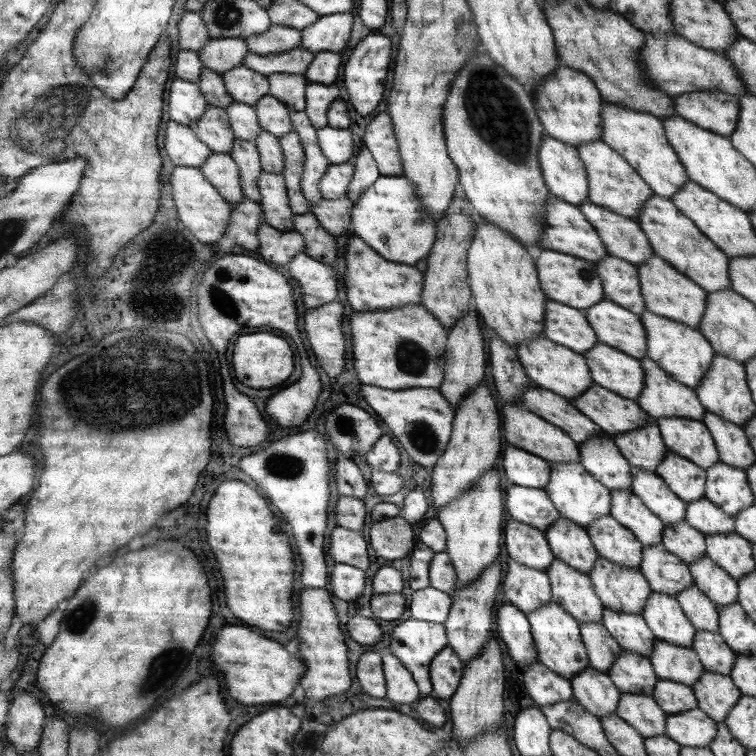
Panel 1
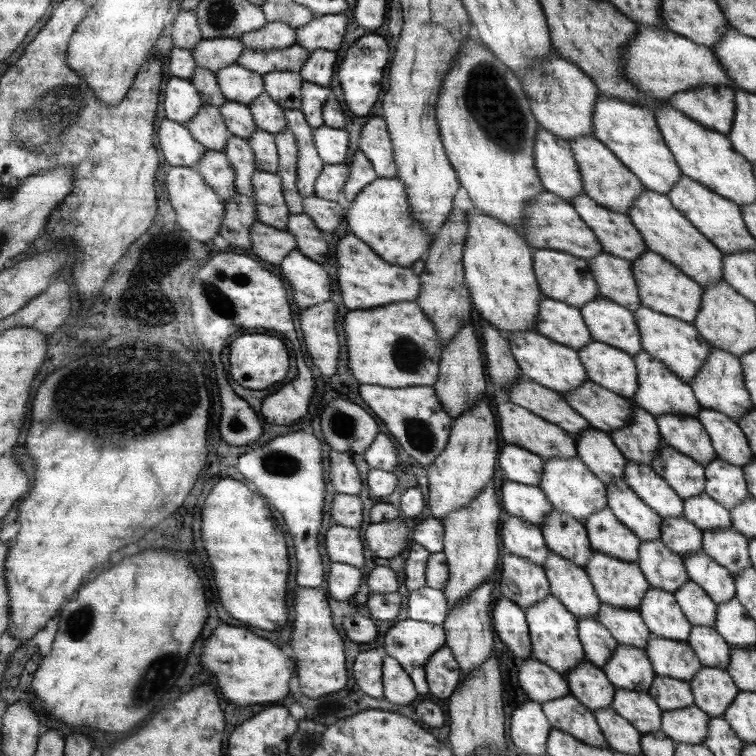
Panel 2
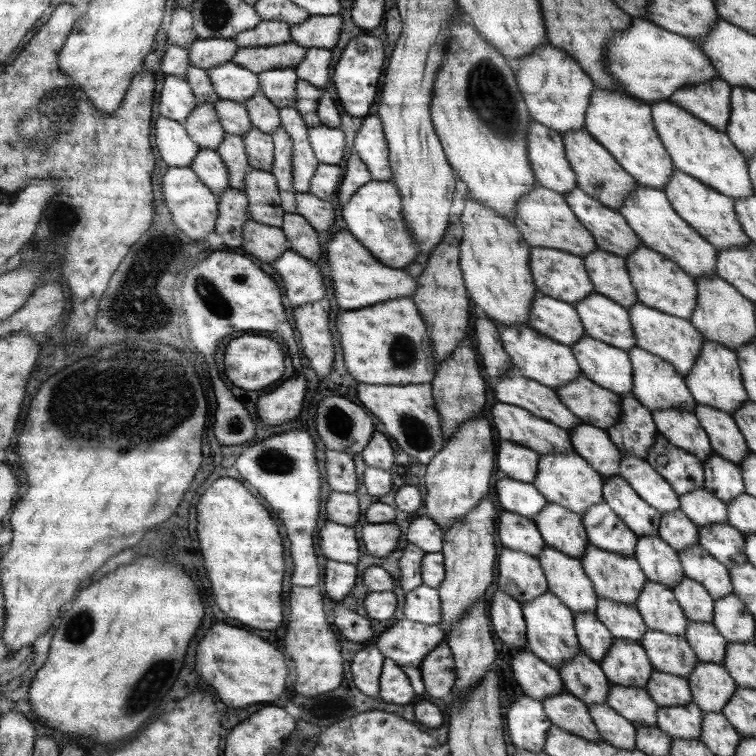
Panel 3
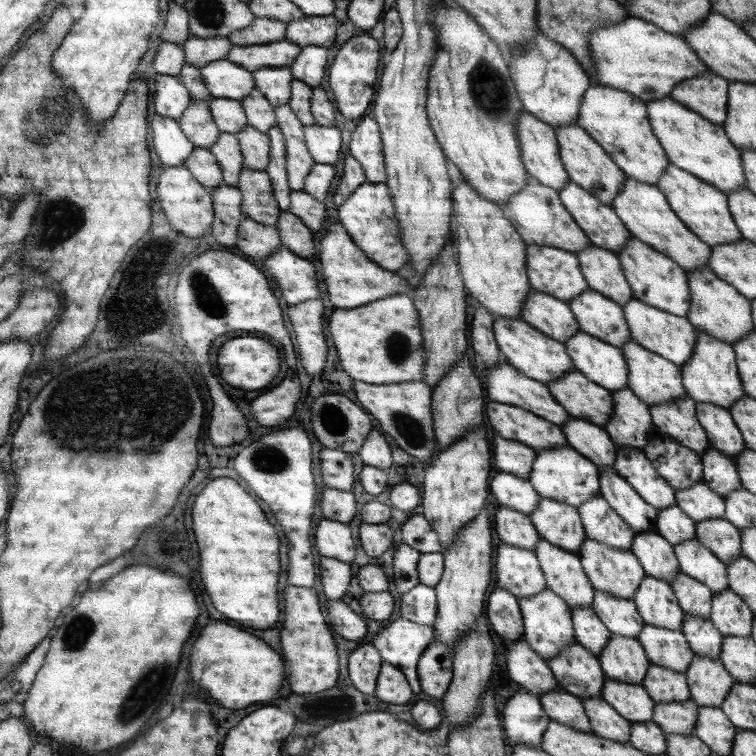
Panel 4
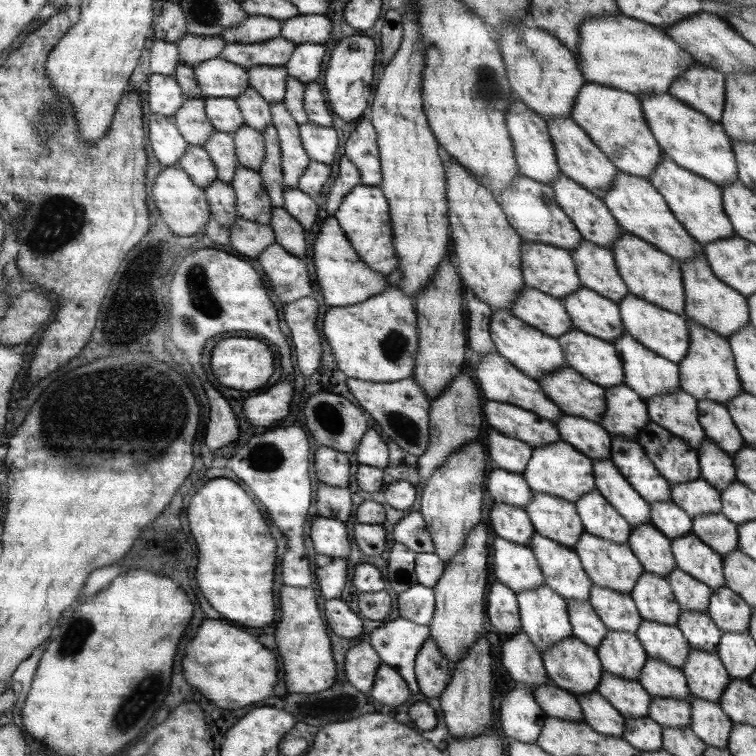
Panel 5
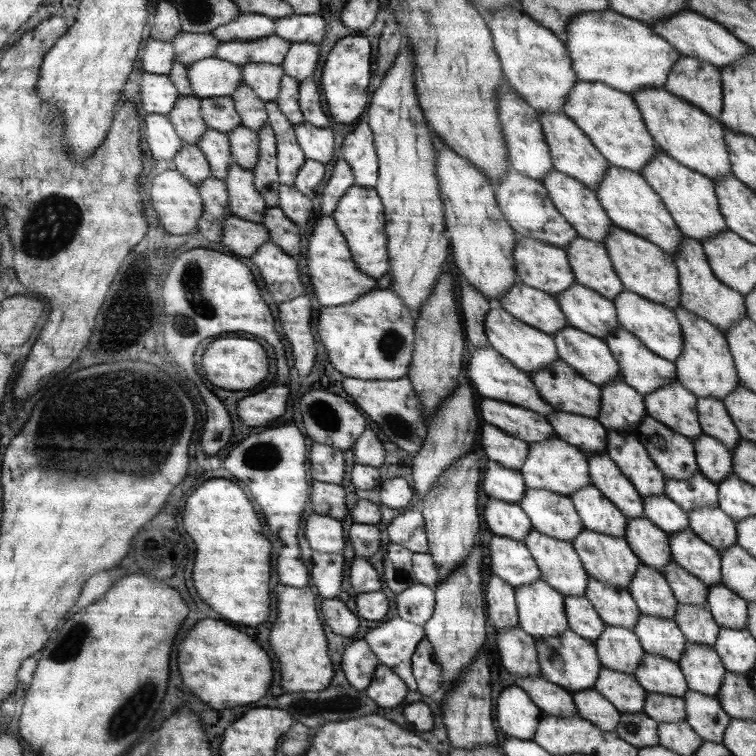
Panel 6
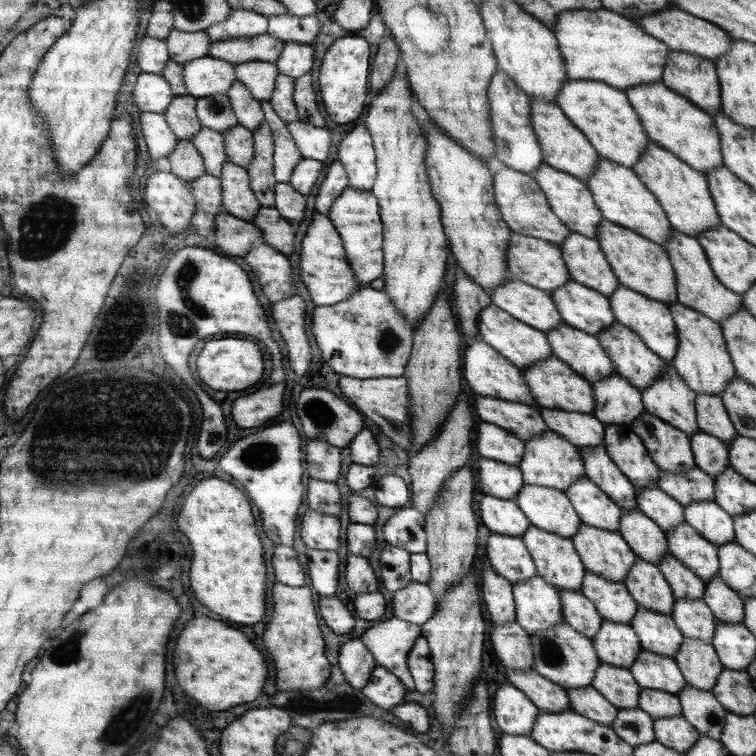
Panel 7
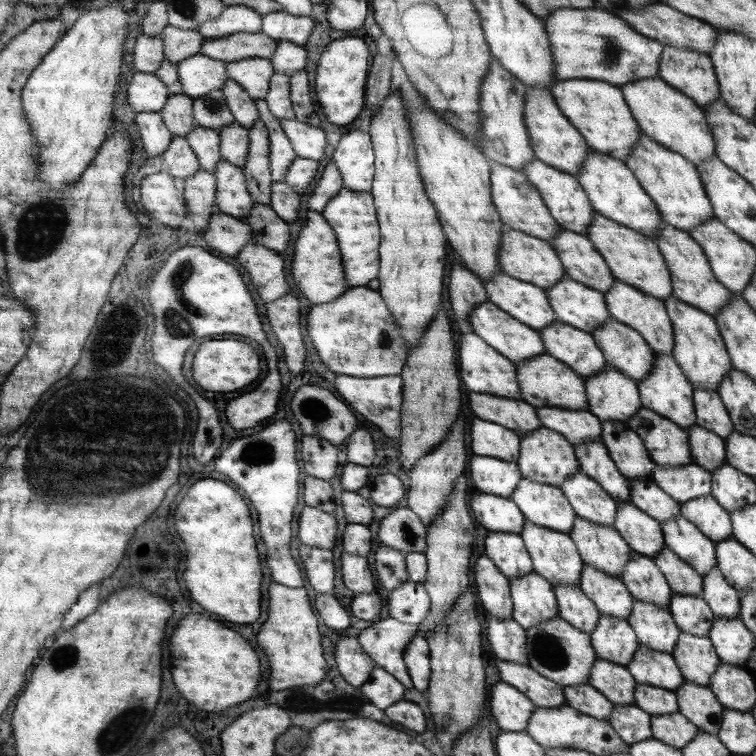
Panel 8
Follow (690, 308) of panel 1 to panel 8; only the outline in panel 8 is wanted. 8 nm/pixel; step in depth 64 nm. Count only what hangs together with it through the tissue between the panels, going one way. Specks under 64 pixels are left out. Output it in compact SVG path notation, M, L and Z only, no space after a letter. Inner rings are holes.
M594 213L592 226L588 227L586 236L595 244L596 250L607 260L616 281L638 287L644 293L666 300L674 294L674 283L671 271L668 270L667 259L658 244L647 235L632 230L631 227L612 221L600 213Z

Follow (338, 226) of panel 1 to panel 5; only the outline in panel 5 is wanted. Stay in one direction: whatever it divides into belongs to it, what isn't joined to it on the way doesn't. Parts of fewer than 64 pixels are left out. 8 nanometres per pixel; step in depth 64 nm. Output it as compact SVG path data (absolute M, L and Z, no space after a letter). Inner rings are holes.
M297 188L284 189L284 209L294 216L302 226L312 230L316 222L321 222L319 212L323 209L319 206L321 201L315 201L308 194L304 194Z

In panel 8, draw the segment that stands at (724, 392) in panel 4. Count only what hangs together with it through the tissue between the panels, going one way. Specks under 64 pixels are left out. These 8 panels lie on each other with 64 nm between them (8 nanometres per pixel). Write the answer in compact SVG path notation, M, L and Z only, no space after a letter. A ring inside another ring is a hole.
M674 294L664 301L675 333L673 356L679 363L680 369L693 384L695 390L718 391L719 385L731 373L733 366L715 318L699 310L699 307L688 305Z

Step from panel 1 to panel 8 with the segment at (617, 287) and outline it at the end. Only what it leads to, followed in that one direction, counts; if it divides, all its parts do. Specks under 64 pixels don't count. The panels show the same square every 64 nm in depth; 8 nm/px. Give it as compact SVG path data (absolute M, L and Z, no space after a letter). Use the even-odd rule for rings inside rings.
M562 229L548 242L559 255L567 276L583 283L584 286L603 291L604 294L612 289L616 281L615 276L607 260L596 250L595 244L586 235Z

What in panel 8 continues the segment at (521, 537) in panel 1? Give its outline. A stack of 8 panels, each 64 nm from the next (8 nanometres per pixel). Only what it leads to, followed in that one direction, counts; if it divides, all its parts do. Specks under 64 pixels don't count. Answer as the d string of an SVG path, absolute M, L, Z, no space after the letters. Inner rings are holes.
M478 493L472 496L470 502L472 502L472 514L475 515L476 522L488 532L521 535L527 518L511 498Z

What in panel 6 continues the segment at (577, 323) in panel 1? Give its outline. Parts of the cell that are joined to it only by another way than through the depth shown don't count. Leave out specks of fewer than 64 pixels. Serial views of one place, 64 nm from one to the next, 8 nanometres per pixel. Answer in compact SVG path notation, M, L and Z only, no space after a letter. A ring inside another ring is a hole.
M518 280L508 289L496 305L514 315L520 322L535 327L553 337L554 333L568 327L566 315L563 314L559 300L547 291L538 290Z

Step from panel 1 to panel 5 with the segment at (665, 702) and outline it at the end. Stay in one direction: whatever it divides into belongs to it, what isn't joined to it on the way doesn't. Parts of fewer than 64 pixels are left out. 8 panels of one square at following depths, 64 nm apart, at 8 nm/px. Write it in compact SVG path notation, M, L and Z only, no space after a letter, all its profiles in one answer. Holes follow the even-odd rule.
M647 657L647 664L640 673L641 683L654 697L664 697L672 699L686 699L691 697L691 689L687 685L687 677L683 669L670 665L660 659Z

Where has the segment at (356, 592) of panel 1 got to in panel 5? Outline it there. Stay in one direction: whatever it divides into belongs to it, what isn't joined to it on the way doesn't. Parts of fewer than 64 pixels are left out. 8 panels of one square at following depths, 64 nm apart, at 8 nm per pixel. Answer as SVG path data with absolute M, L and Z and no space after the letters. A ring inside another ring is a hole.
M323 554L314 556L314 574L320 586L320 592L326 600L338 599L348 578L348 562L344 558Z

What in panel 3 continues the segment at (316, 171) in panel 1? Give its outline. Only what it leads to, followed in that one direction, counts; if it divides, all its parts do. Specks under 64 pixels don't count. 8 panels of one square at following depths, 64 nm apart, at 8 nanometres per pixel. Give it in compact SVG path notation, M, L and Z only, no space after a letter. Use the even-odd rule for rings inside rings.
M295 107L281 108L280 118L283 120L281 128L291 136L292 146L295 147L295 154L292 156L295 190L297 193L308 193L310 192L310 181L320 163L315 151L312 150L310 128Z

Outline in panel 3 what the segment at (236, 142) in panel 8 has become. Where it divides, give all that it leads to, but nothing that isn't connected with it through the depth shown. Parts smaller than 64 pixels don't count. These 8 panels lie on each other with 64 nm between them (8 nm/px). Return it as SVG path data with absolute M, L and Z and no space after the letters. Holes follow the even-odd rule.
M252 128L243 138L252 169L270 172L272 170L272 163L274 163L274 142L272 135Z

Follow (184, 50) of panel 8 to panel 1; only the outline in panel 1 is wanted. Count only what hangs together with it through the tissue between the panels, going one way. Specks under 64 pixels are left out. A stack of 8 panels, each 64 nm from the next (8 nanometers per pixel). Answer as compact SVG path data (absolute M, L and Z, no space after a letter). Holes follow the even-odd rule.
M217 38L210 39L198 53L204 67L221 75L244 65L244 57L250 52L250 47L244 39Z

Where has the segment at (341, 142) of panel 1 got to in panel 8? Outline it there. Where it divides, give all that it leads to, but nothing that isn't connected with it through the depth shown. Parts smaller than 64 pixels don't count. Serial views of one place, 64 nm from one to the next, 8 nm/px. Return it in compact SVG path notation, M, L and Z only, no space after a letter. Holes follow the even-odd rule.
M280 119L283 132L291 139L300 158L319 161L326 148L326 134L322 128L312 128L299 120Z

